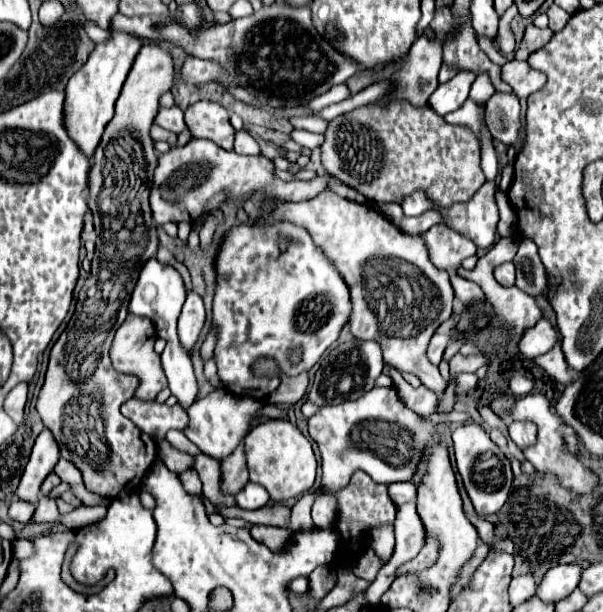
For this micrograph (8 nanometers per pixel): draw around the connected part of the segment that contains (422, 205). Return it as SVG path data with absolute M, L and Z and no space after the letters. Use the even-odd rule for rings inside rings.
M417 191L417 193L409 195L409 197L405 197L403 203L401 203L401 207L403 207L405 215L415 217L415 215L421 215L423 211L427 211L427 209L433 209L433 203L425 197L423 191Z

